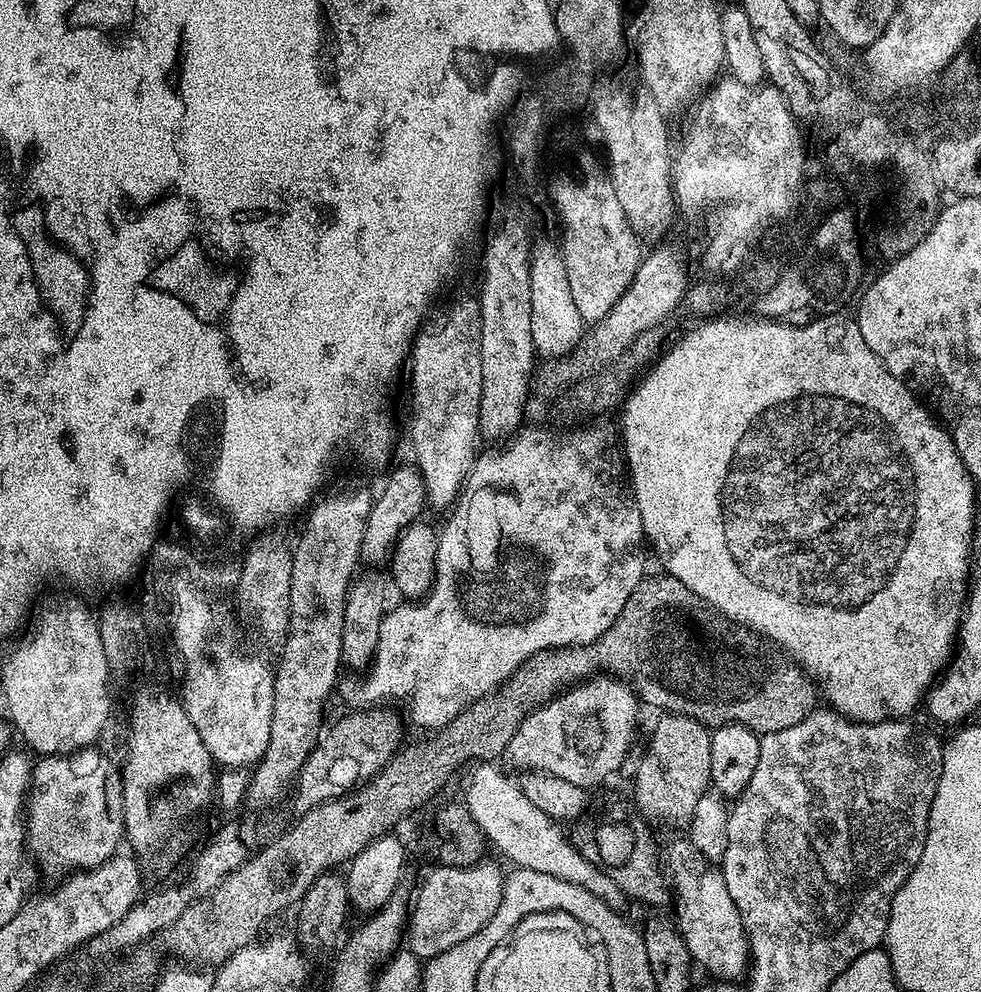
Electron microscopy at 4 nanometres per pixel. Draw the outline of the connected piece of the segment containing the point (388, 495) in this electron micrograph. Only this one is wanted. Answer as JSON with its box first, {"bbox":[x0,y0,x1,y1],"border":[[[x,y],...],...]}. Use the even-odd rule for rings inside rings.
{"bbox":[360,464,426,568],"border":[[[404,464],[396,468],[384,480],[380,493],[375,493],[372,509],[364,523],[362,530],[362,544],[360,546],[360,564],[369,564],[372,568],[380,568],[392,559],[392,551],[400,535],[421,519],[420,511],[426,508],[424,483],[420,472],[411,464]]]}

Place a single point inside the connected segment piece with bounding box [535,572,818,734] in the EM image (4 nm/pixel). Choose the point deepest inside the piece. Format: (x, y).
(676, 653)

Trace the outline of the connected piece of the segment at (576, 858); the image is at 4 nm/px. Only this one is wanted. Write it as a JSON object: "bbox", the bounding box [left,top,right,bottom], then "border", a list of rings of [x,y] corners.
{"bbox":[462,762,626,910],"border":[[[480,762],[475,765],[472,777],[468,780],[468,793],[462,797],[469,814],[478,822],[484,832],[487,843],[492,844],[504,856],[509,856],[513,865],[538,870],[544,874],[554,874],[584,890],[590,890],[606,906],[620,910],[626,903],[624,892],[618,883],[610,878],[595,859],[587,860],[574,845],[568,841],[561,825],[552,817],[542,814],[526,794],[522,794],[519,783],[507,776],[507,771],[499,772],[492,762]]]}

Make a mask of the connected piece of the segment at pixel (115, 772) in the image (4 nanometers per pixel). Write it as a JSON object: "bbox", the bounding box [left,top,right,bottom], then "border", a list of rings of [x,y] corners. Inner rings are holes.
{"bbox":[26,747,125,878],"border":[[[99,747],[82,748],[79,752],[69,752],[58,756],[40,756],[32,766],[32,780],[28,786],[26,795],[26,848],[34,859],[40,863],[40,868],[48,876],[60,876],[56,878],[64,878],[69,874],[75,873],[77,870],[87,870],[96,868],[102,862],[111,860],[117,855],[116,848],[125,839],[124,835],[124,781],[116,784],[116,777],[122,774],[121,769],[108,756],[103,756],[99,752]]]}

